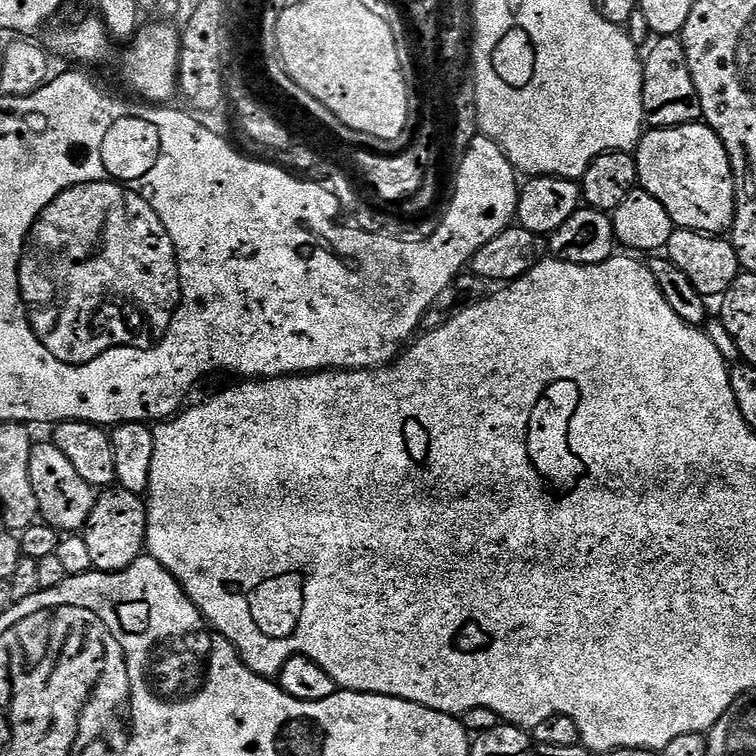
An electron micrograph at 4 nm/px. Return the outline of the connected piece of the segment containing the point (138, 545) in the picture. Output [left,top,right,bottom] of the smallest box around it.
[82,486,148,572]

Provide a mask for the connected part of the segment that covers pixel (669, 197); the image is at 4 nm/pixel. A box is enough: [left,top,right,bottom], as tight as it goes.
[634,122,736,234]

